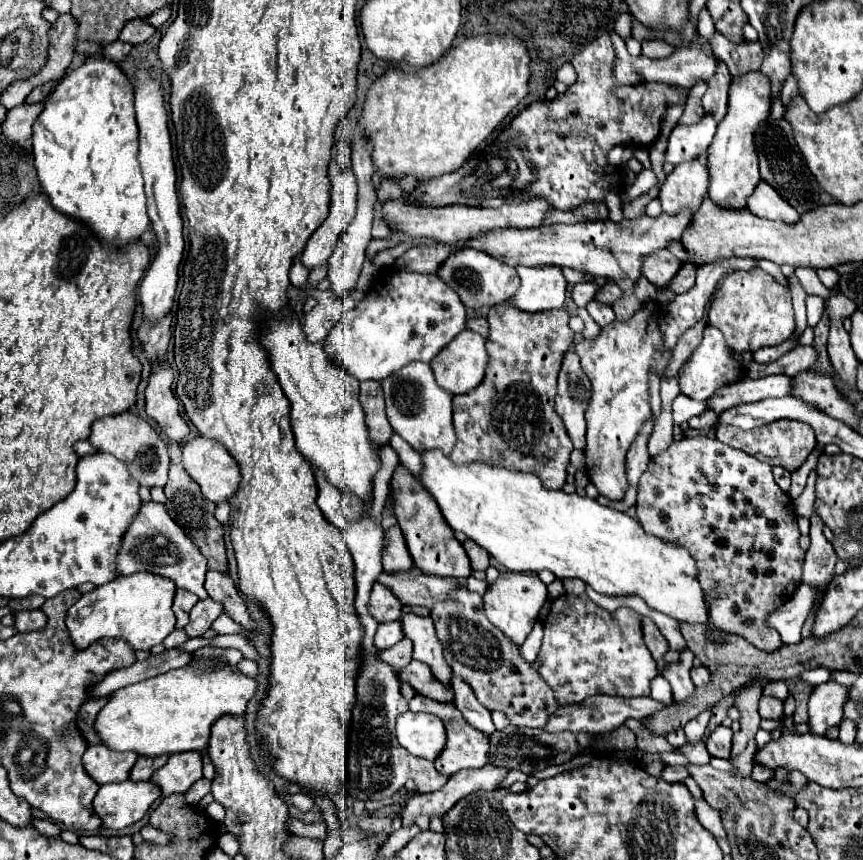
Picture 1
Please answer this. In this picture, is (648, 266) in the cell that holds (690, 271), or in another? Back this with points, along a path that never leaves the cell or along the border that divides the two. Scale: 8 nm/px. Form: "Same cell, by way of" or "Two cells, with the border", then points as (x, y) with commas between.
Two cells, with the border (665, 288), (670, 283), (670, 280), (674, 279), (674, 276), (678, 273), (678, 270), (682, 267), (683, 263)

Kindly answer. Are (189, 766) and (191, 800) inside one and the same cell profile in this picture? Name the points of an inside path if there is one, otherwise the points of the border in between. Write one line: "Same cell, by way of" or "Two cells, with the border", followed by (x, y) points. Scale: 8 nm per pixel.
Two cells, with the border (184, 795), (198, 780), (201, 780), (203, 777)

